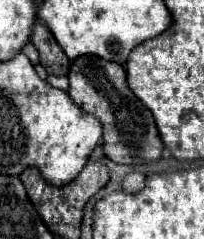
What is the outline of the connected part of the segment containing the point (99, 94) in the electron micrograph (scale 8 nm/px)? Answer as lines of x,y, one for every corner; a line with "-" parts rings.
82,55
70,63
68,95
88,113
104,123
104,153
116,163
142,165
160,159
162,141
152,113
132,95
126,85
126,71
122,65
104,61
94,55

